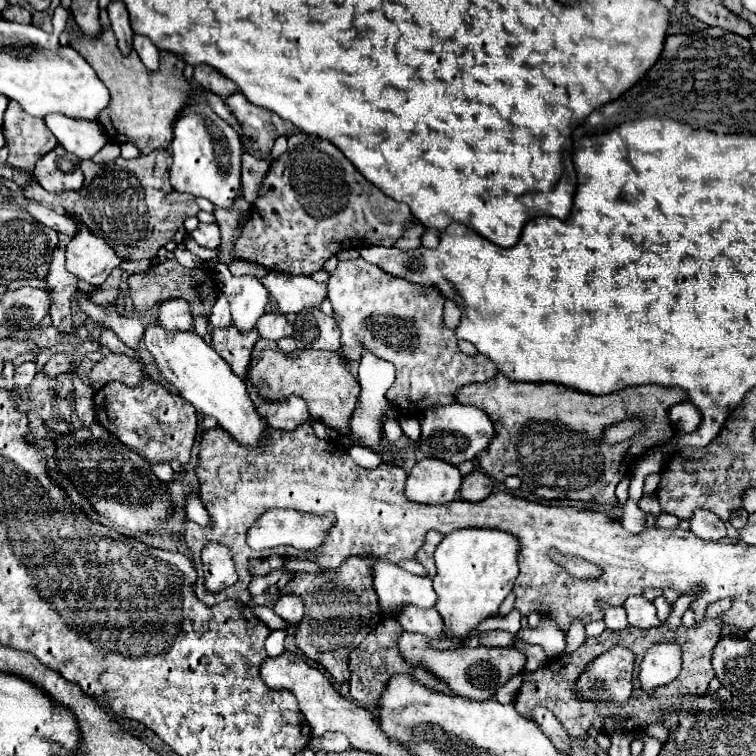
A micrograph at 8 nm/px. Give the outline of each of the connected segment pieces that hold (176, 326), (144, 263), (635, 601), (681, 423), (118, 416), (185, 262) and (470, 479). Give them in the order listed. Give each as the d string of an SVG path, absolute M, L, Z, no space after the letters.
M166 299L160 303L156 323L166 331L188 331L194 327L190 307L184 299Z
M142 259L142 261L124 261L120 267L124 267L124 271L128 275L134 275L140 273L140 271L146 271L150 267L150 259Z
M628 597L628 601L624 601L624 609L628 615L628 623L632 627L650 629L650 627L660 625L656 617L656 607L644 597Z
M688 401L672 405L672 409L668 409L668 417L674 423L674 427L678 431L684 431L684 433L694 431L700 423L700 411Z
M145 371L144 379L134 389L118 381L104 385L94 395L94 407L98 421L112 435L116 435L126 447L144 455L152 463L164 463L164 461L188 463L190 449L194 445L198 429L196 411L180 395L170 393L160 383L152 381Z
M177 248L174 250L174 255L175 259L187 269L193 269L202 263L202 261L194 256L189 250L181 250Z
M474 469L472 473L462 477L460 495L466 501L482 501L492 493L492 489L494 489L492 477L488 477L488 473L484 473L482 469Z

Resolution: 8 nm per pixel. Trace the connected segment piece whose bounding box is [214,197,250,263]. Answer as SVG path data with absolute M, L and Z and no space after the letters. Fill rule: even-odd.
M238 197L232 203L232 209L214 209L214 217L216 217L216 223L222 233L220 255L218 255L220 263L230 263L234 259L230 253L240 235L244 219L248 217L248 209L250 209L250 205L248 205L248 201L244 201L244 197Z

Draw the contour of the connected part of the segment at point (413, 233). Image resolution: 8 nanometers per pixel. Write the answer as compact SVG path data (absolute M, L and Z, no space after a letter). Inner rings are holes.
M414 223L398 241L396 241L396 247L402 249L402 251L414 251L420 247L420 237L426 229L420 225L420 223Z

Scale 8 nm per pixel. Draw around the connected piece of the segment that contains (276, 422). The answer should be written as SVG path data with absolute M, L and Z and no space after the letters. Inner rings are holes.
M288 395L282 401L270 401L270 403L260 403L258 411L268 417L270 427L274 429L288 429L292 431L300 423L306 421L306 403L304 399L296 395Z

